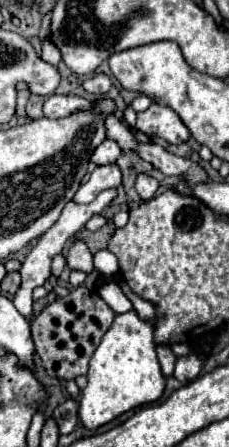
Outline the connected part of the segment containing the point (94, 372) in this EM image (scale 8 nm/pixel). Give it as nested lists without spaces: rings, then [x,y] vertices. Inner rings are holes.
[[[135,309],[115,315],[111,327],[105,331],[99,347],[95,349],[95,353],[89,361],[87,379],[89,379],[89,383],[83,389],[83,397],[79,399],[79,417],[87,429],[97,429],[97,427],[113,421],[115,417],[119,417],[121,413],[125,413],[129,409],[157,401],[165,389],[165,377],[161,373],[161,365],[159,365],[157,355],[155,355],[153,323],[141,319]]]

